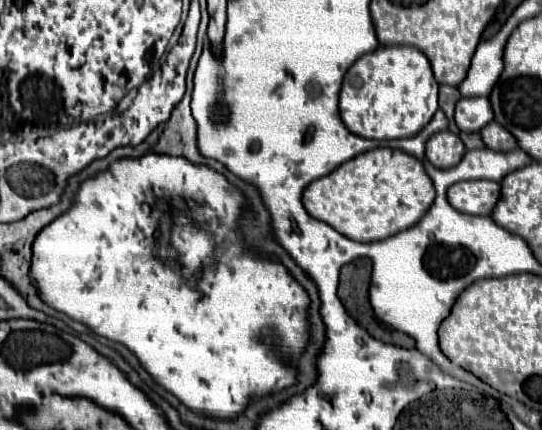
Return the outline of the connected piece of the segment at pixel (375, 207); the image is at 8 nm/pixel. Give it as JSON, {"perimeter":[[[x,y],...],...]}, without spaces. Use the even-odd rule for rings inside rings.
{"perimeter":[[[371,149],[365,151],[343,165],[339,165],[333,173],[311,181],[309,187],[303,191],[303,205],[307,213],[323,223],[329,223],[335,231],[341,235],[359,241],[359,243],[371,243],[371,241],[381,241],[387,239],[403,229],[413,227],[425,215],[425,211],[433,205],[433,183],[425,175],[425,169],[421,161],[415,157],[403,153],[403,151],[391,151],[391,149]]]}

